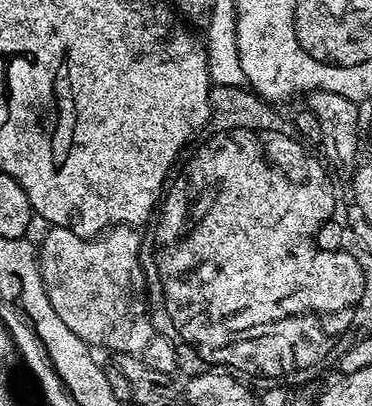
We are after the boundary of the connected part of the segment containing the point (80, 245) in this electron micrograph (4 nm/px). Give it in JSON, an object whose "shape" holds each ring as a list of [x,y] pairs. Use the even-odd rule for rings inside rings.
{"shape":[[[115,225],[105,233],[91,239],[81,237],[67,229],[45,230],[42,245],[37,246],[38,266],[42,272],[42,282],[48,291],[48,299],[64,319],[68,331],[72,331],[87,345],[98,349],[111,349],[114,355],[133,353],[141,355],[148,347],[156,326],[150,322],[150,309],[146,306],[146,273],[142,270],[142,241],[138,238],[139,230],[128,225]]]}

